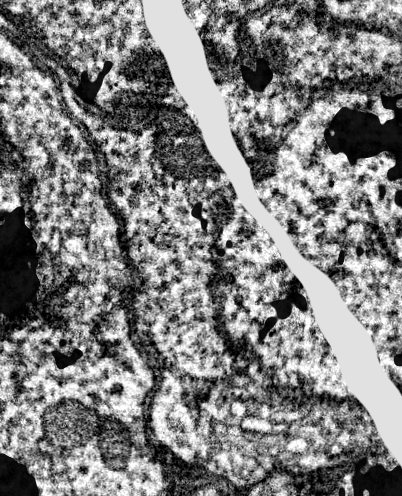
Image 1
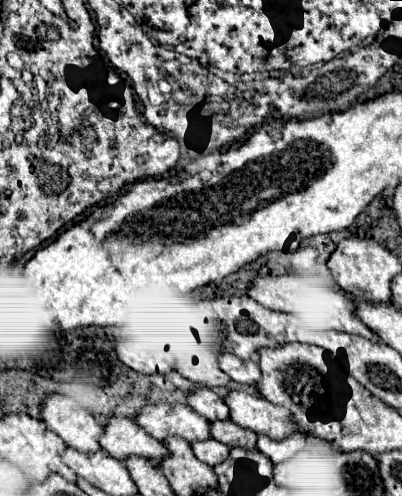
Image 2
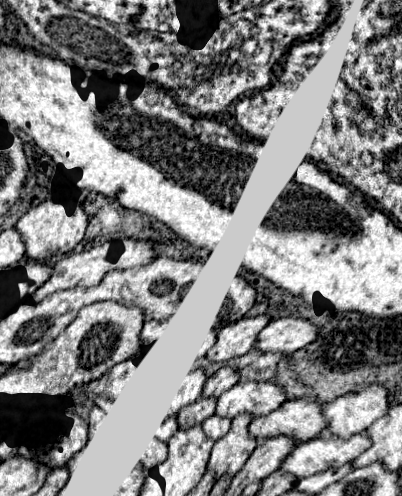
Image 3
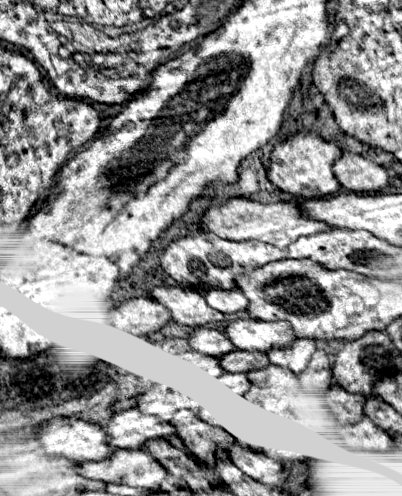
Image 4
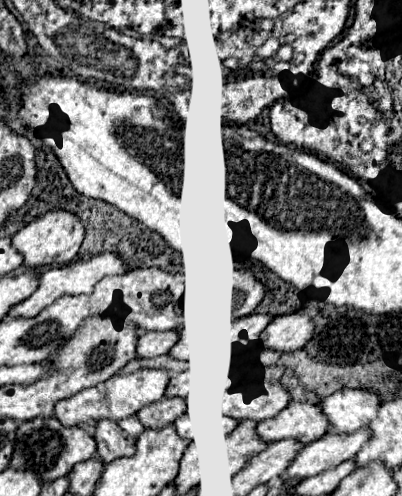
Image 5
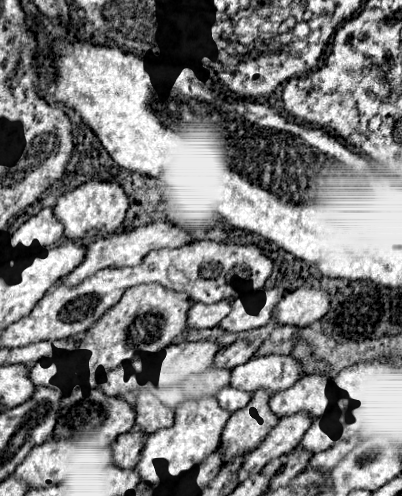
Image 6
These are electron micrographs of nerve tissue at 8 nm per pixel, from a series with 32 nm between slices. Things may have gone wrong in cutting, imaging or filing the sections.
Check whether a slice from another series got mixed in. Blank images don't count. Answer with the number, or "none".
1

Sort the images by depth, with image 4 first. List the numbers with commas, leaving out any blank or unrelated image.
4, 2, 3, 6, 5

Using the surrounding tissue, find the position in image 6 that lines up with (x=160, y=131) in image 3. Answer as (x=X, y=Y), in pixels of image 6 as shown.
(x=201, y=110)

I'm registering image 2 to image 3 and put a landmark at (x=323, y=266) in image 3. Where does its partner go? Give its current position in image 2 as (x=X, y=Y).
(x=122, y=285)

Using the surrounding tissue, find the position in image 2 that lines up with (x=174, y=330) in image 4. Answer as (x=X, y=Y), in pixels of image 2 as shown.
(x=173, y=379)

